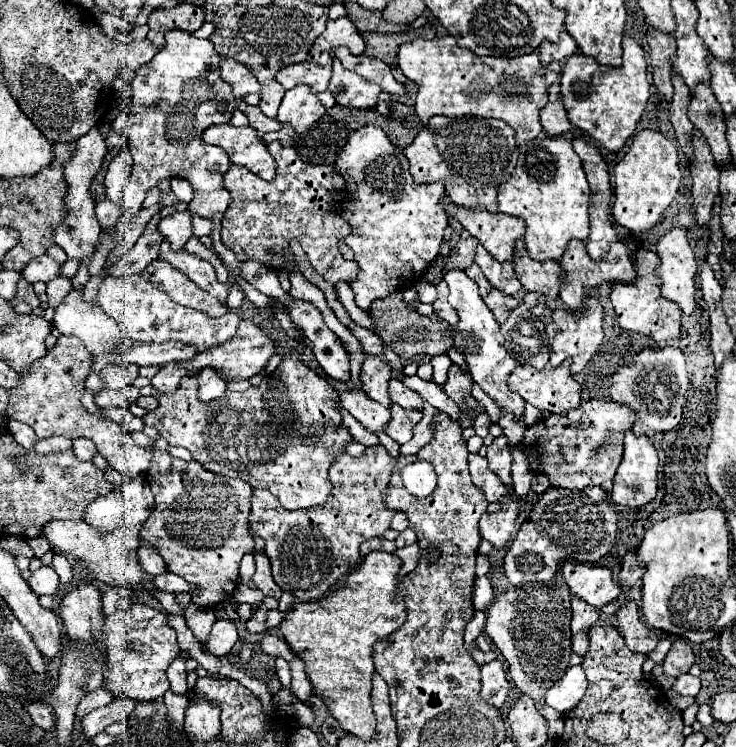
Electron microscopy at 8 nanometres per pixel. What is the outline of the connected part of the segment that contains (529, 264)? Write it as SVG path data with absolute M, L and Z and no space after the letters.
M519 240L515 244L515 256L513 256L515 272L523 288L541 292L545 300L555 300L559 298L559 290L565 278L565 270L561 270L561 264L555 260L545 260L545 262L535 262L527 250L525 242Z

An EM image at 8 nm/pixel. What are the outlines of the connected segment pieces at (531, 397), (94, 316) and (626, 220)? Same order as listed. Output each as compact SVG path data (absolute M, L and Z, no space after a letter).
M565 360L557 368L548 364L545 370L536 370L528 364L517 365L509 376L508 387L510 390L518 392L527 403L543 410L543 412L567 414L567 410L579 406L581 386L575 382L575 378L569 372L569 360Z
M73 290L65 296L65 300L61 302L59 308L55 308L55 318L53 318L53 326L59 328L61 334L65 336L77 336L83 346L93 354L105 354L109 350L119 348L127 338L121 330L121 324L117 324L111 316L107 316L99 306L91 306L87 302L83 302L81 298L81 290Z
M641 130L623 160L615 166L613 218L631 232L647 232L661 218L681 186L679 158L673 140L657 130Z

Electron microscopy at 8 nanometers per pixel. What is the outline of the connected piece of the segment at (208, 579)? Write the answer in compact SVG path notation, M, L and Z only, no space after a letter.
M147 442L145 448L151 448L153 458L147 474L147 482L151 486L151 492L155 494L155 508L153 514L145 520L145 524L139 530L139 538L145 542L151 542L161 558L167 564L167 570L173 574L183 576L187 582L199 584L201 594L195 600L195 604L207 608L213 606L213 602L221 602L233 592L233 580L239 576L239 562L245 554L251 554L255 550L255 540L247 530L249 514L251 514L251 492L253 488L239 478L227 478L213 474L205 470L195 460L185 462L179 458L169 456L167 452L161 452L153 446L153 442Z

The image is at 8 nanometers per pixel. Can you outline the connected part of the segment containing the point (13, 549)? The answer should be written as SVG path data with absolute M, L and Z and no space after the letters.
M5 536L1 538L1 548L7 550L9 554L13 556L27 556L27 558L33 558L33 550L29 548L29 544L25 542L25 538L21 536Z

